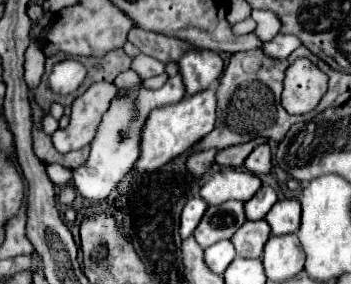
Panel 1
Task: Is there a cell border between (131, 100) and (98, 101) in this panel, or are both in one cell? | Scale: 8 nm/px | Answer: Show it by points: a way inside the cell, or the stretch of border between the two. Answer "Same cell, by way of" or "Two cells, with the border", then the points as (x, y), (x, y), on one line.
Two cells, with the border (89, 146), (95, 137), (95, 132), (100, 124), (102, 115), (104, 115), (110, 103), (115, 99), (116, 90), (113, 83)

